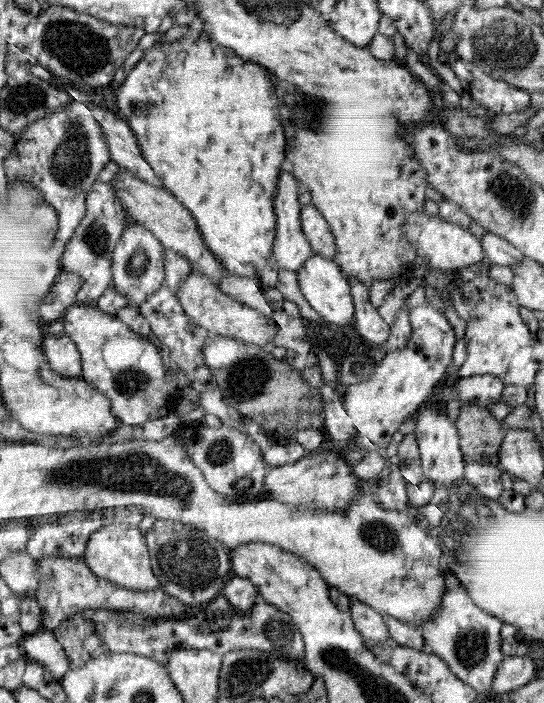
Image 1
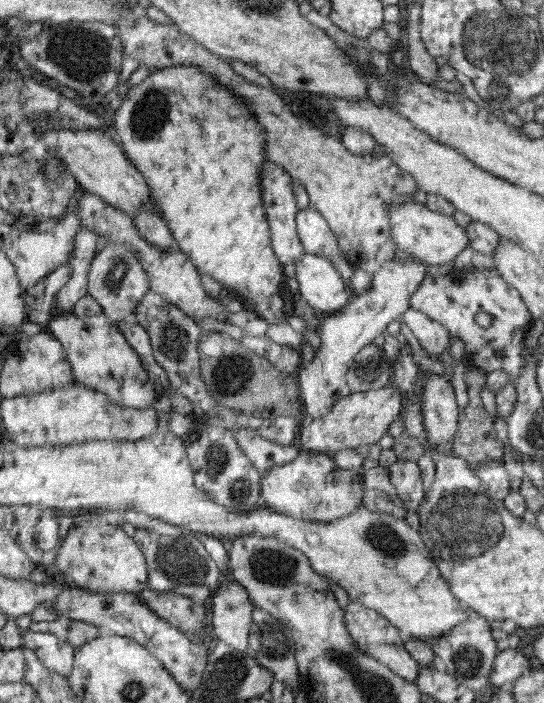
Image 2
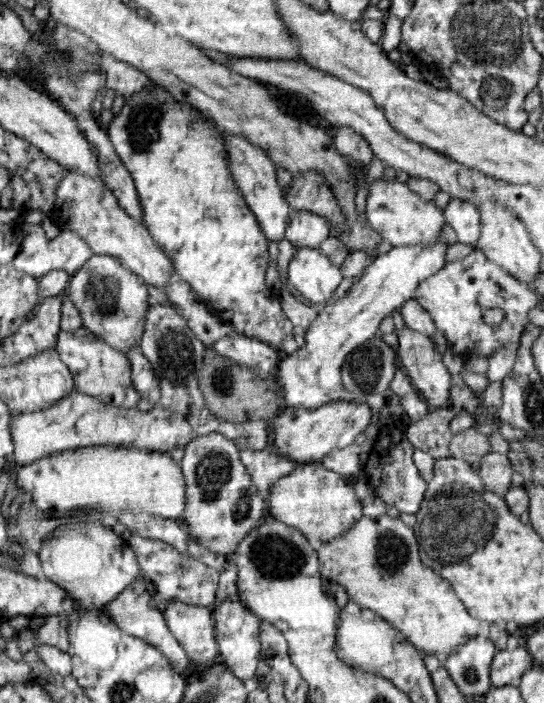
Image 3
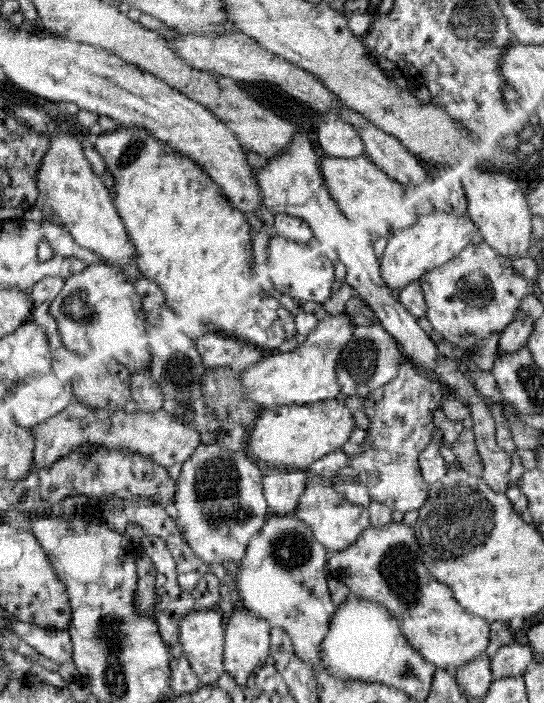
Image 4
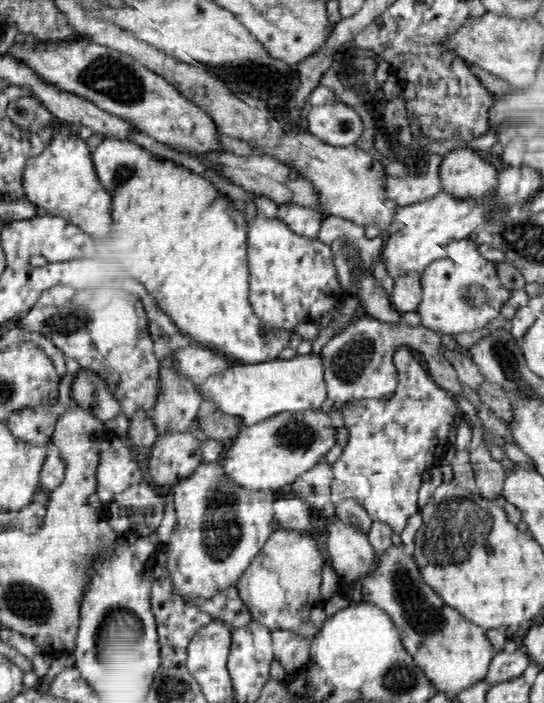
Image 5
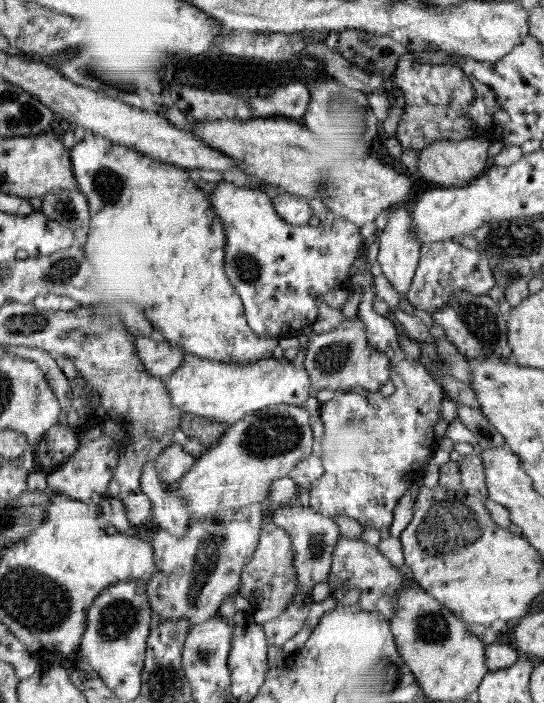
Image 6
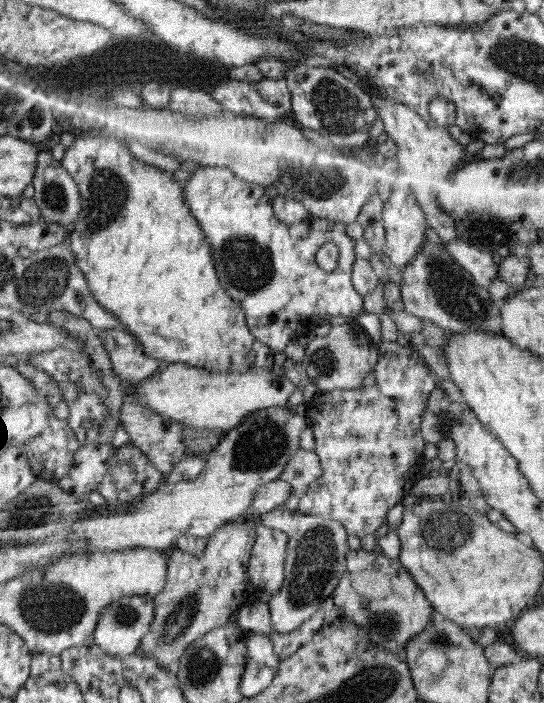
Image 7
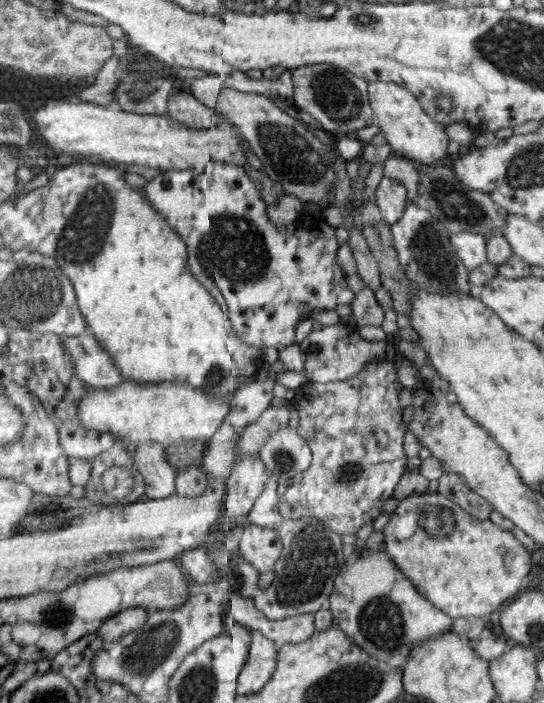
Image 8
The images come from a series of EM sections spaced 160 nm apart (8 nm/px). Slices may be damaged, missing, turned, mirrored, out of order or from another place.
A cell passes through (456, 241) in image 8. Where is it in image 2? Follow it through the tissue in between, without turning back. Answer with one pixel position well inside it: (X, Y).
(454, 300)

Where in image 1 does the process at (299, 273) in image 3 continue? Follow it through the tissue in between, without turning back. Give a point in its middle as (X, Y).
(323, 283)

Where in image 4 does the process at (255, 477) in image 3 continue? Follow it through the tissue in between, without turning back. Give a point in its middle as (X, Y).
(282, 487)

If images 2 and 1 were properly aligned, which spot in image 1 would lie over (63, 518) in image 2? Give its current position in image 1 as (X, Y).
(70, 525)

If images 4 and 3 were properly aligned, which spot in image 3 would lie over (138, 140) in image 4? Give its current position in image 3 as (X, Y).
(142, 137)

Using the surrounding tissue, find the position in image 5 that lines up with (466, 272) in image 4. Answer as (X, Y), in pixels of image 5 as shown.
(467, 280)

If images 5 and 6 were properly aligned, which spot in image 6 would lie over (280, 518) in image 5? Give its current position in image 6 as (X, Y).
(275, 513)

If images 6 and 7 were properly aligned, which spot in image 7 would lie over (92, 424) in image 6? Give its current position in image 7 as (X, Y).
(96, 425)

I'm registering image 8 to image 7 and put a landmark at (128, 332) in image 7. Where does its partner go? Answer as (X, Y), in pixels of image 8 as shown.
(124, 338)

